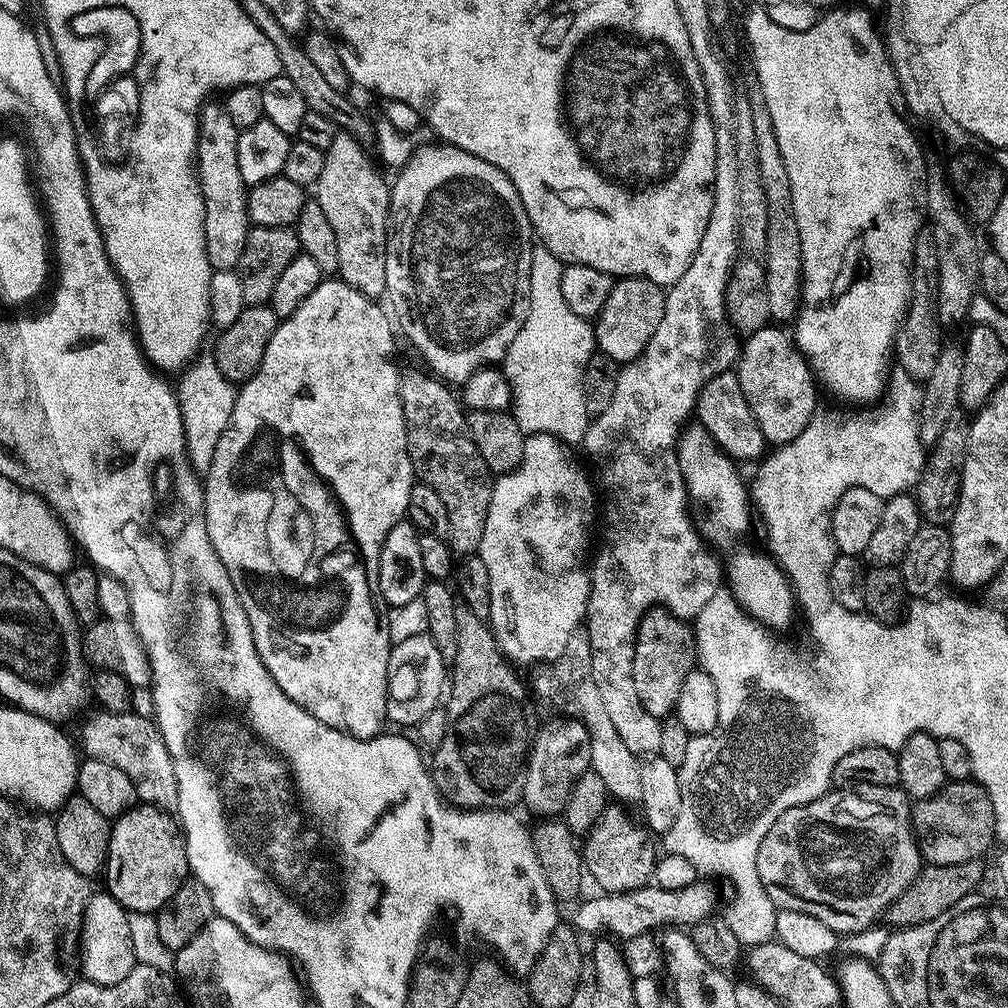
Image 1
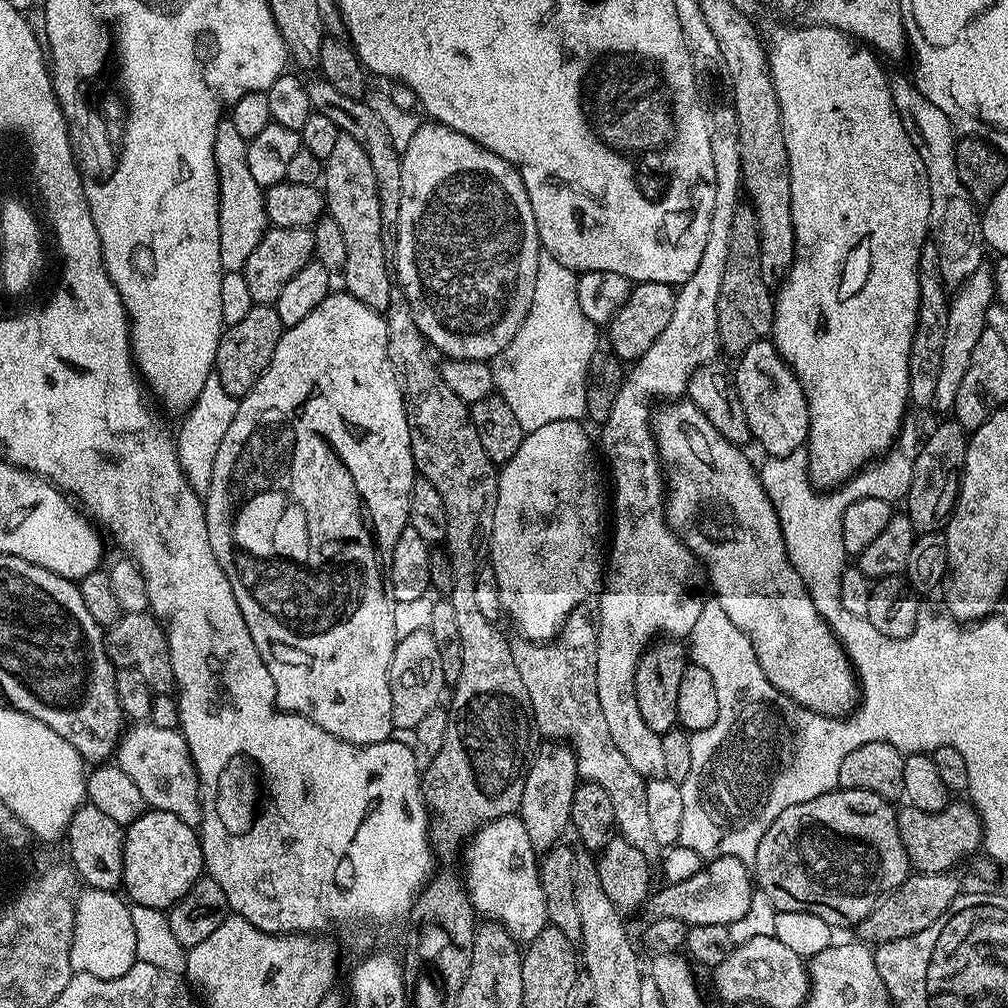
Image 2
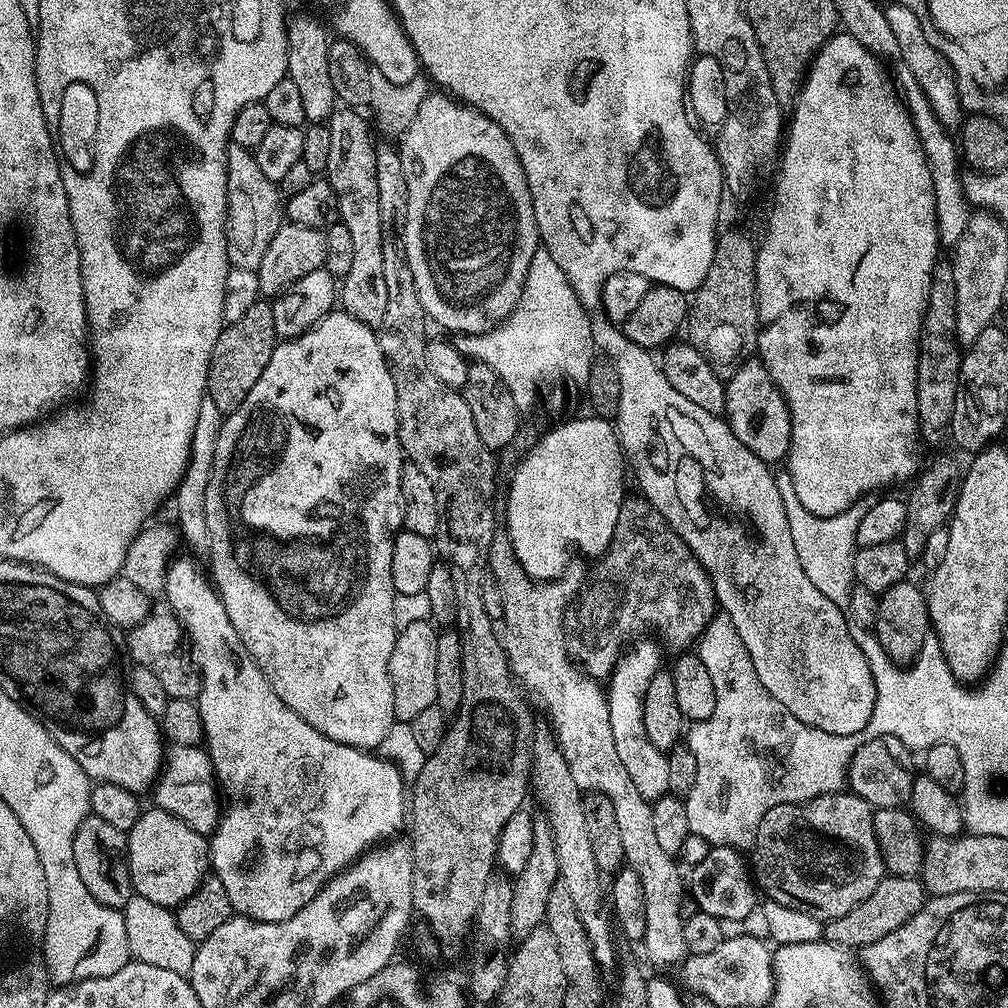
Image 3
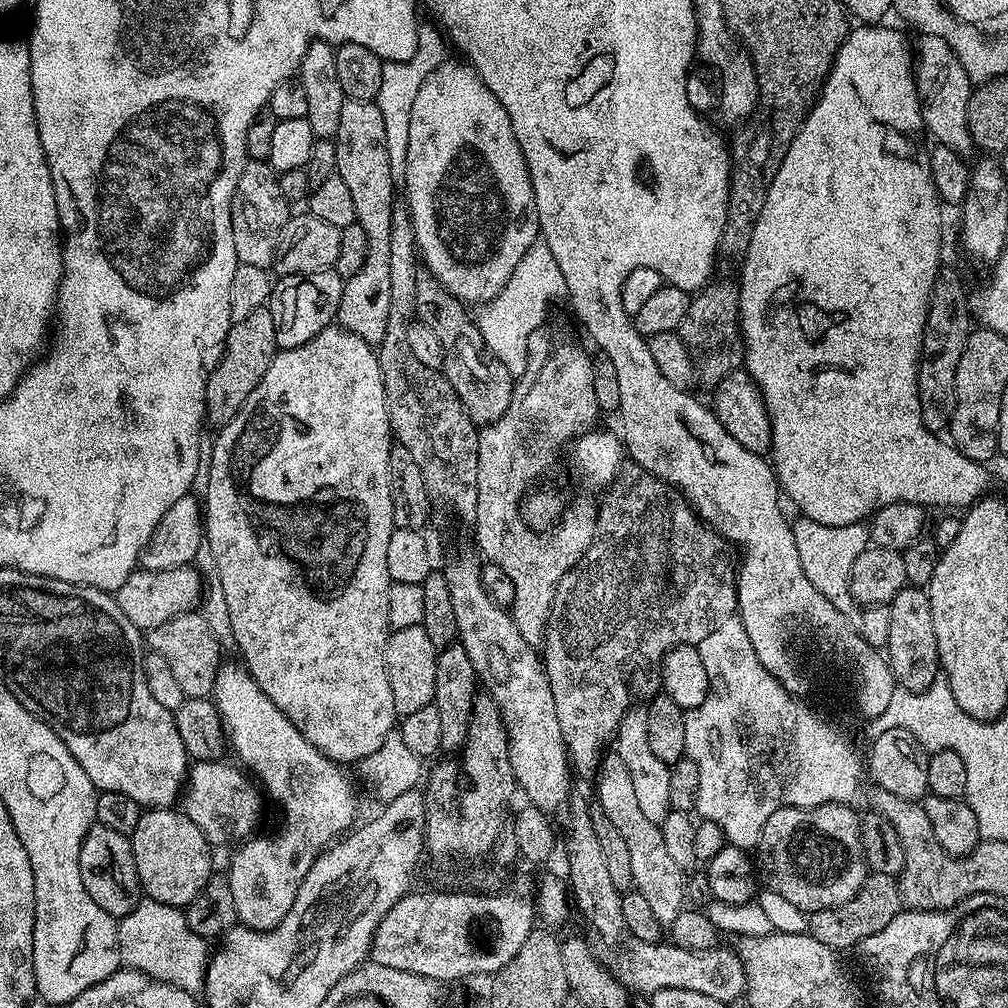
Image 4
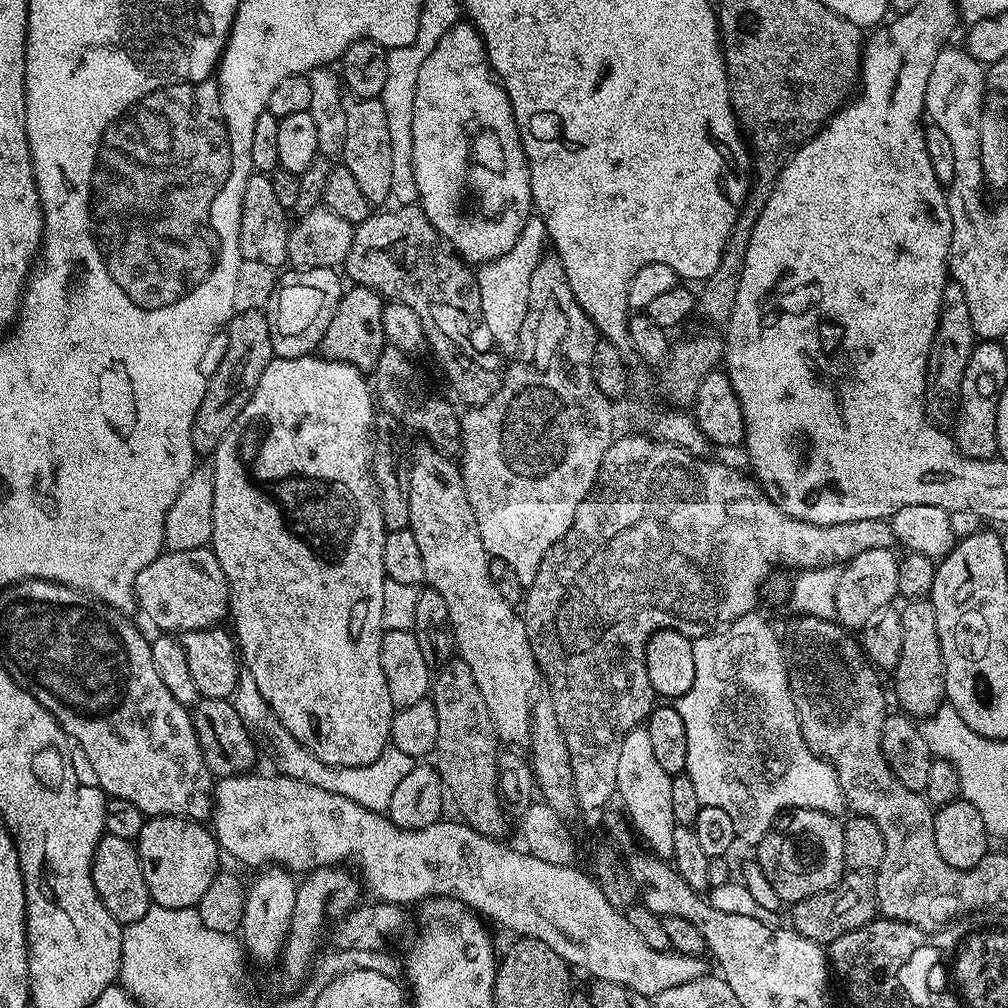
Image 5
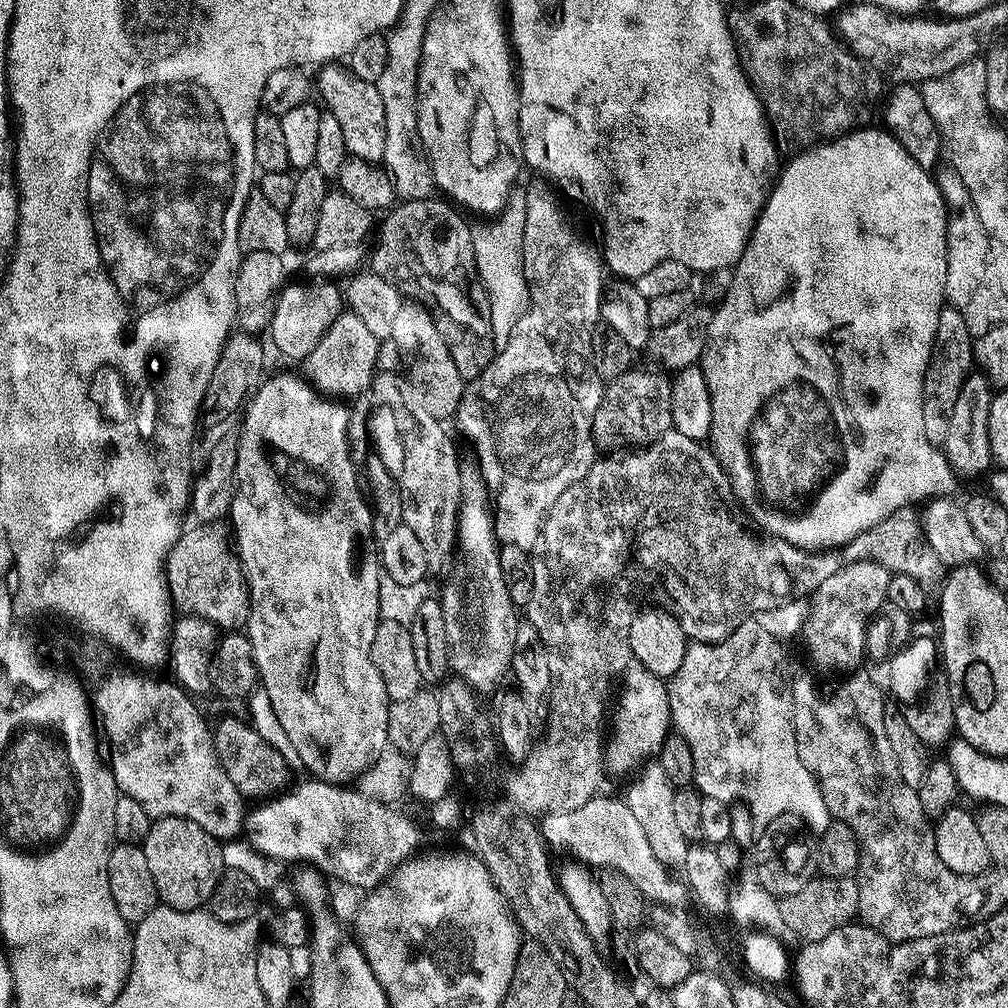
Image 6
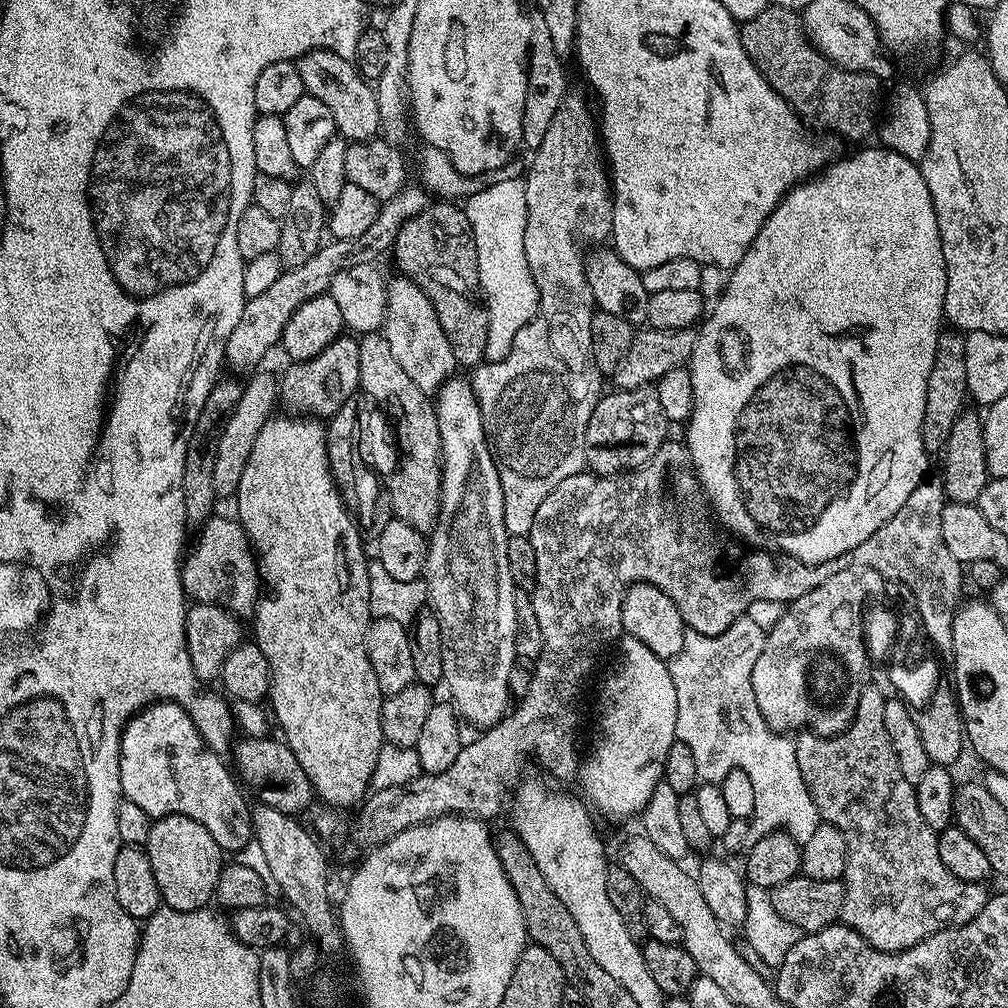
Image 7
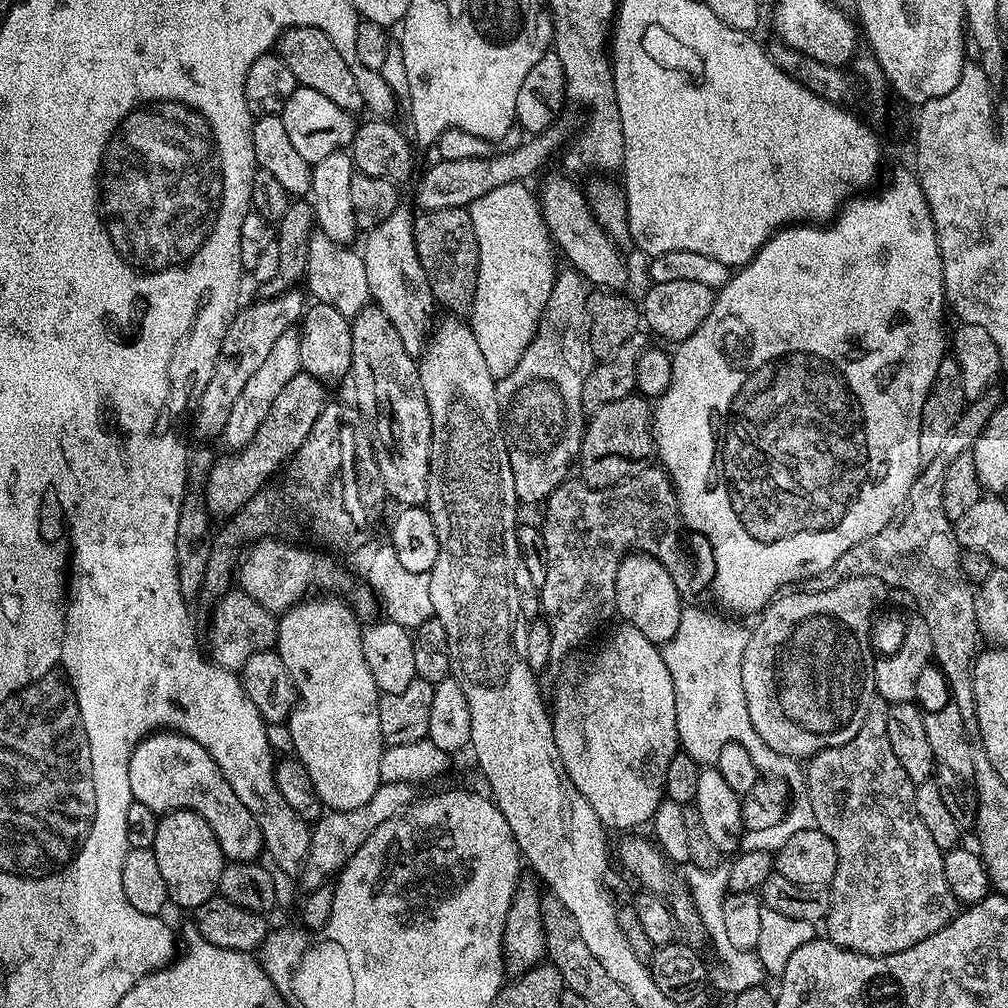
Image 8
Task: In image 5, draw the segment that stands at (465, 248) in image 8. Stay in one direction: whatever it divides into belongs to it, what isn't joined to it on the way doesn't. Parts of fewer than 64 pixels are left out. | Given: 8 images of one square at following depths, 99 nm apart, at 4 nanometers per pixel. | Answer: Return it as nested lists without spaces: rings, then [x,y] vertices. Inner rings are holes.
[[[405,204],[403,206],[393,207],[393,209],[394,209],[393,212],[384,212],[384,211],[388,211],[388,210],[373,211],[372,215],[366,217],[363,222],[361,222],[360,224],[355,225],[355,227],[353,227],[353,229],[352,229],[352,241],[350,242],[350,254],[346,254],[346,258],[344,259],[344,263],[342,265],[343,275],[345,277],[347,277],[347,279],[348,279],[348,276],[349,276],[349,278],[352,279],[351,283],[353,285],[356,285],[356,286],[359,286],[359,287],[362,287],[362,288],[372,288],[376,292],[380,293],[381,297],[387,298],[389,301],[392,301],[392,302],[399,302],[401,304],[405,304],[406,306],[410,306],[410,310],[414,310],[415,312],[417,312],[420,315],[420,319],[423,320],[425,325],[426,325],[427,339],[429,341],[436,340],[437,346],[440,347],[442,351],[444,351],[444,364],[445,364],[444,372],[445,372],[446,375],[448,375],[448,380],[449,380],[450,383],[452,383],[453,390],[456,391],[457,394],[460,395],[461,398],[465,400],[465,402],[466,402],[465,405],[479,406],[481,404],[484,404],[490,398],[494,398],[494,394],[498,391],[498,389],[500,389],[500,382],[501,382],[501,379],[502,379],[502,363],[500,364],[500,359],[502,359],[502,356],[501,356],[501,353],[499,351],[496,351],[496,350],[491,350],[492,352],[483,352],[483,350],[480,349],[480,348],[468,348],[472,344],[472,332],[477,331],[479,333],[481,331],[481,328],[482,328],[482,321],[481,321],[481,318],[480,318],[480,295],[478,294],[478,286],[476,285],[476,272],[473,271],[473,269],[471,267],[469,267],[469,265],[467,263],[465,263],[465,261],[461,260],[459,255],[451,254],[452,256],[448,256],[449,249],[446,247],[445,241],[434,230],[434,226],[430,222],[430,218],[426,218],[426,214],[424,213],[423,210],[421,210],[421,208],[419,206],[417,206],[416,204]],[[452,344],[457,344],[457,346],[460,347],[460,348],[468,348],[468,349],[465,350],[464,356],[465,356],[466,359],[469,360],[469,364],[456,364],[460,360],[460,352],[459,352],[458,349],[452,348]]]

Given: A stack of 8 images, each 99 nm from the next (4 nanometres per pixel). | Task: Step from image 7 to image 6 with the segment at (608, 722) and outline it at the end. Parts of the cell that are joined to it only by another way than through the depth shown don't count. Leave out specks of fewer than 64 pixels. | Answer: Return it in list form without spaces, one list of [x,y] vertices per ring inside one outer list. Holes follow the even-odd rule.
[[[639,662],[629,664],[627,672],[622,677],[622,687],[619,689],[618,699],[615,701],[614,711],[610,716],[610,735],[607,737],[604,749],[607,771],[609,773],[634,771],[635,773],[641,765],[651,761],[659,753],[664,739],[670,735],[671,722],[668,684],[661,677],[650,674],[650,670],[646,670]]]

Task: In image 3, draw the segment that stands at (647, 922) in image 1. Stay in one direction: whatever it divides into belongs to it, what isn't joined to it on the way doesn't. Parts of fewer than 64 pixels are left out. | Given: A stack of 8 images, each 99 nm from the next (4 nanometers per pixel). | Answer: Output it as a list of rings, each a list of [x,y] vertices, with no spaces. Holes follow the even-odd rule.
[[[712,846],[707,854],[706,858],[702,862],[693,865],[688,874],[688,892],[696,902],[695,907],[706,914],[710,914],[711,917],[717,917],[721,922],[728,921],[740,921],[745,920],[750,913],[757,909],[758,901],[756,902],[756,896],[758,897],[758,890],[747,860],[747,857],[736,848],[724,847],[724,846]]]

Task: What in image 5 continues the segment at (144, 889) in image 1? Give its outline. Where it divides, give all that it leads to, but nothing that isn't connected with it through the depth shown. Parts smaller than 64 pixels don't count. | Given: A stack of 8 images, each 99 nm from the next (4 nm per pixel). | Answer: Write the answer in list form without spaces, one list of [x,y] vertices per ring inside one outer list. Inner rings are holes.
[[[154,816],[145,819],[142,834],[134,843],[142,866],[142,878],[146,878],[153,905],[158,908],[195,908],[221,867],[222,849],[216,843],[215,835],[199,820],[188,820],[184,816]]]

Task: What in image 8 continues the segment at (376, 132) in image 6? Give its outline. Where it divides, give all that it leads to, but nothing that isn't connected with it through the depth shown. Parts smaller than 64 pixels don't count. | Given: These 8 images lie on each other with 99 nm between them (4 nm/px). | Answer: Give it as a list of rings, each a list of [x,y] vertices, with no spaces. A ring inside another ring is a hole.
[[[319,26],[313,28],[288,28],[280,35],[278,41],[278,54],[282,58],[282,62],[286,62],[286,66],[290,66],[290,74],[294,74],[297,85],[310,90],[318,90],[318,94],[322,94],[326,98],[330,98],[330,102],[342,106],[342,110],[356,114],[364,108],[361,91],[358,90],[354,76],[350,72],[347,65],[349,57],[336,45],[335,40],[326,38],[326,34],[322,34]]]

